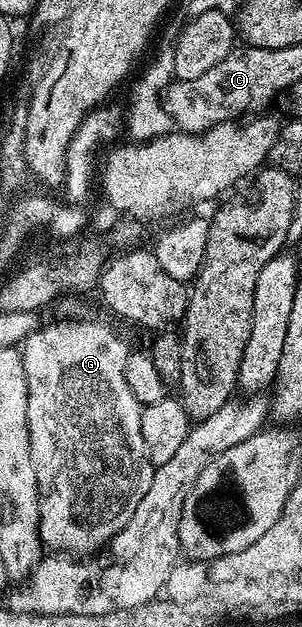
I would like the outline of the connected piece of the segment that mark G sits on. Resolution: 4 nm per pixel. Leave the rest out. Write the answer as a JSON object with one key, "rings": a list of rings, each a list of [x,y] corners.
{"rings":[[[63,318],[60,322],[51,322],[48,326],[40,325],[21,343],[23,367],[27,377],[27,424],[29,426],[29,448],[33,456],[33,472],[37,472],[37,492],[39,493],[39,540],[48,551],[68,556],[91,556],[102,551],[125,524],[129,524],[129,516],[137,512],[137,504],[141,504],[145,492],[149,492],[149,484],[153,484],[155,467],[151,465],[145,452],[145,440],[141,440],[141,412],[137,396],[125,384],[125,360],[129,347],[119,339],[119,334],[111,326],[98,322],[95,318]]]}

